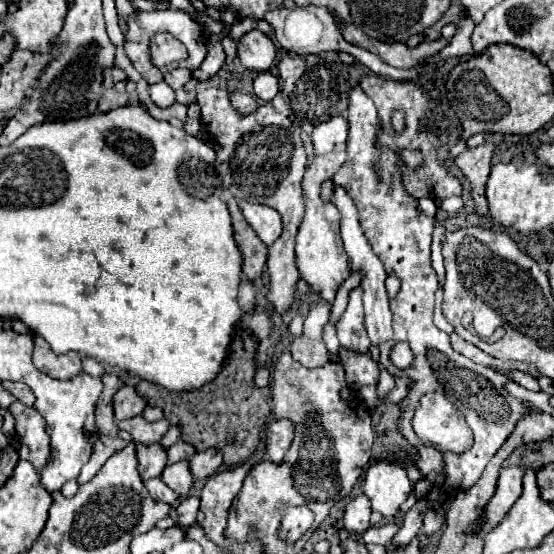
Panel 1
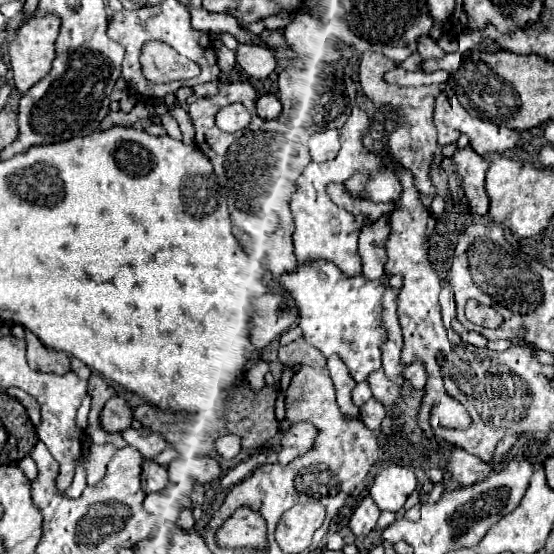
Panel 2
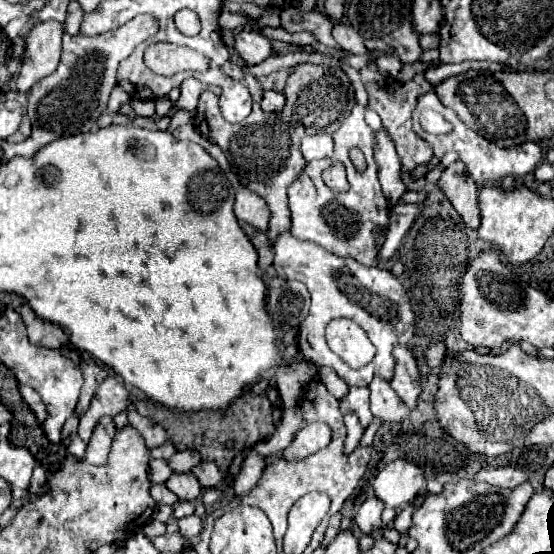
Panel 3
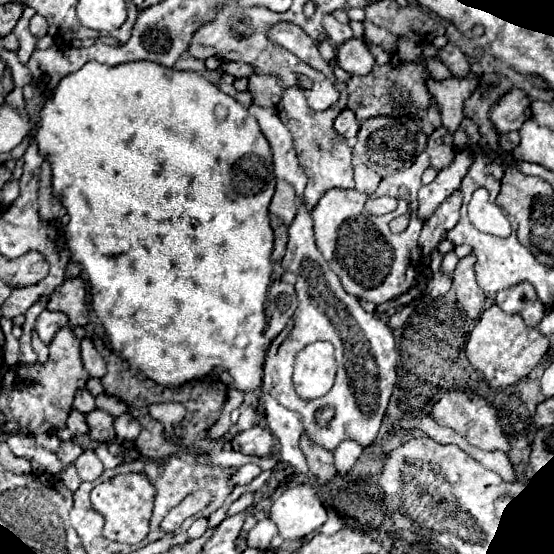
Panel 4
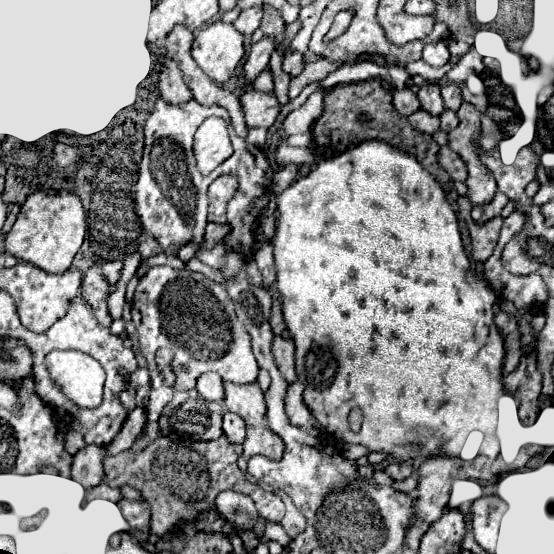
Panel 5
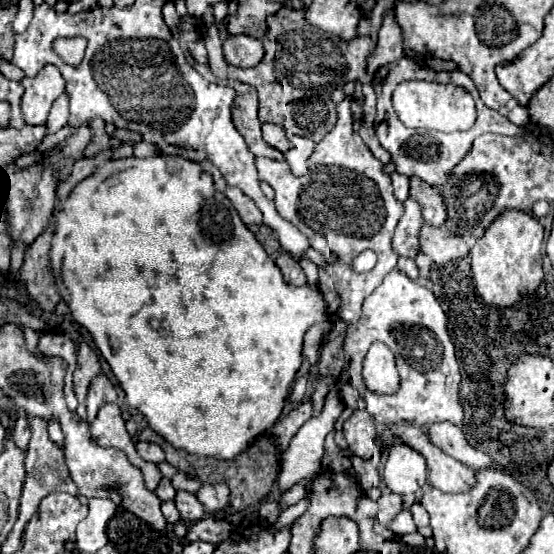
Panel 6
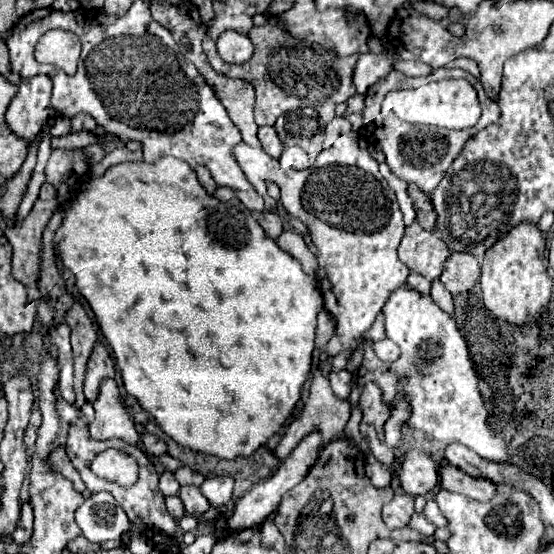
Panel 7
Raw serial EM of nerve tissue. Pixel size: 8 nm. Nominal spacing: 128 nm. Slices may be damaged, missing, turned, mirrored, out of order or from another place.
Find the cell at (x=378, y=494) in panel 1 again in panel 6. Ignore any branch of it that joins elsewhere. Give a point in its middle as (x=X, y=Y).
(x=404, y=467)

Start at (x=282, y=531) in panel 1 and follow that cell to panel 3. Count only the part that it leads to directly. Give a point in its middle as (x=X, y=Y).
(x=304, y=517)

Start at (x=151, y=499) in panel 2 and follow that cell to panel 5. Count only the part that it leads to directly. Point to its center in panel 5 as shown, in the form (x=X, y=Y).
(x=451, y=94)

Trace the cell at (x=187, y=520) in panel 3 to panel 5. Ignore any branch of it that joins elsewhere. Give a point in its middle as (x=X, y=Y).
(x=436, y=54)

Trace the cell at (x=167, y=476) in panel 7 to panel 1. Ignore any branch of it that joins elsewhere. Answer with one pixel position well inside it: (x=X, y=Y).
(x=153, y=460)

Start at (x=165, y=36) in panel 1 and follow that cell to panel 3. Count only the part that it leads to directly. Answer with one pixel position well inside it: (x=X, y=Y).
(x=163, y=59)

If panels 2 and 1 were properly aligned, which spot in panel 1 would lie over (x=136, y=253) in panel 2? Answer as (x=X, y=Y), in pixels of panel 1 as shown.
(x=138, y=242)

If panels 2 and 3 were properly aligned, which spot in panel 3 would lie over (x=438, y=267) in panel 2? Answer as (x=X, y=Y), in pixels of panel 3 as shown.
(x=437, y=265)

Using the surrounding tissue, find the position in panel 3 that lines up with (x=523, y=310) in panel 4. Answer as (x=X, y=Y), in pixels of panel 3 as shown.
(x=512, y=196)

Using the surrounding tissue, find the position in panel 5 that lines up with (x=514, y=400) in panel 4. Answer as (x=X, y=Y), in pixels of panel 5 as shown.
(x=24, y=191)

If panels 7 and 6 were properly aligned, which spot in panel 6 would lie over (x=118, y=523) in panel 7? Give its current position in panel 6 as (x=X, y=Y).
(x=115, y=533)

